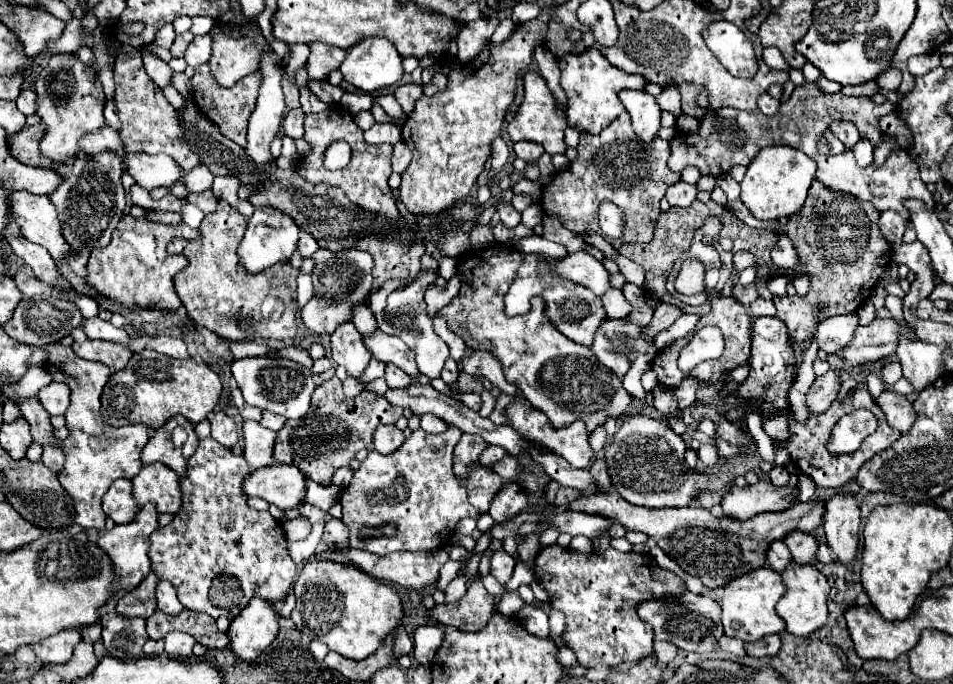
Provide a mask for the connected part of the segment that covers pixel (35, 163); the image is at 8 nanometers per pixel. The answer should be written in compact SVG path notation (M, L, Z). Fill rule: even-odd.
M39 123L35 127L25 127L21 133L15 133L15 137L11 137L11 141L9 141L9 149L11 149L13 157L31 167L55 169L53 161L43 157L39 151L39 141L45 131L47 131L47 125Z

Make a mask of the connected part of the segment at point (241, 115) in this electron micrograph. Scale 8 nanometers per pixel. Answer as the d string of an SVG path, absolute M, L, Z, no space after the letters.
M201 65L195 69L195 75L191 79L191 87L193 87L193 99L197 103L197 107L215 123L219 125L221 133L225 137L229 137L231 141L235 141L237 145L245 145L247 143L247 121L249 121L249 115L253 113L255 109L255 101L257 101L257 91L259 91L259 85L261 85L261 79L263 75L257 71L257 73L251 73L247 77L243 77L243 81L235 83L235 87L221 87L215 79L213 79L213 73L209 69L209 65Z

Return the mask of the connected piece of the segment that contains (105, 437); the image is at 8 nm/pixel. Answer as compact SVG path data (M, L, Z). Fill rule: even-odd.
M59 343L45 345L49 351L49 365L55 381L63 381L71 387L71 405L65 413L67 429L71 431L67 443L61 445L65 453L65 465L59 471L59 481L63 489L73 497L75 503L75 523L83 529L105 527L105 513L101 509L101 499L111 483L119 477L135 477L141 463L141 449L149 441L149 433L145 425L125 425L113 427L101 415L101 393L111 375L111 371L103 363L91 363L73 353L71 347L63 347Z

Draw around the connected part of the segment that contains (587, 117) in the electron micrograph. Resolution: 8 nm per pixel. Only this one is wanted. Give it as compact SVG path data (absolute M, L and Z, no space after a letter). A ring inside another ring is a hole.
M589 47L583 53L565 53L559 57L559 67L561 67L561 87L567 93L569 99L569 109L567 109L567 125L577 127L579 131L587 133L601 133L617 115L625 111L621 101L619 101L619 91L621 89L643 89L645 79L639 75L625 73L621 69L615 69L597 47Z

